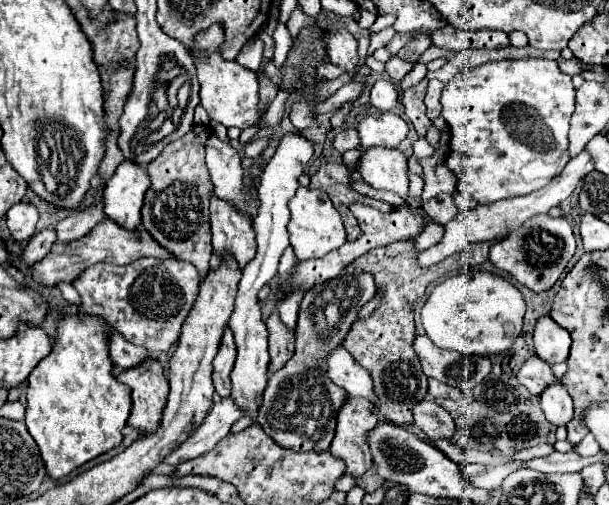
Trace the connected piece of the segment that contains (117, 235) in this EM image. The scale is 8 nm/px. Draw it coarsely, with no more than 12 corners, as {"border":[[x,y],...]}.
{"border":[[103,218],[33,264],[45,286],[73,282],[97,262],[173,258],[147,234]]}

